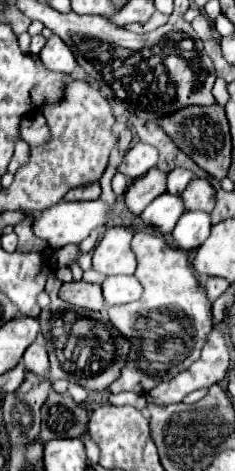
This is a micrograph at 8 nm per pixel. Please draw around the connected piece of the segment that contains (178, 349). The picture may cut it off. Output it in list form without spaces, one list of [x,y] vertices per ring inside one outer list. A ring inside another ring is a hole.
[[[137,232],[131,240],[131,250],[137,256],[137,270],[135,278],[143,286],[143,294],[135,304],[125,304],[125,306],[111,306],[107,308],[111,324],[123,334],[129,336],[127,340],[131,342],[133,350],[129,352],[125,366],[121,370],[121,376],[107,388],[111,394],[117,392],[137,392],[137,394],[147,394],[151,388],[155,388],[159,382],[171,380],[177,376],[181,370],[187,370],[195,360],[201,356],[201,348],[207,340],[207,334],[213,328],[213,314],[211,314],[211,302],[205,296],[205,290],[199,288],[197,276],[193,272],[193,266],[183,250],[171,250],[167,240],[157,234],[157,232]],[[143,318],[149,318],[149,326],[143,328]]]

